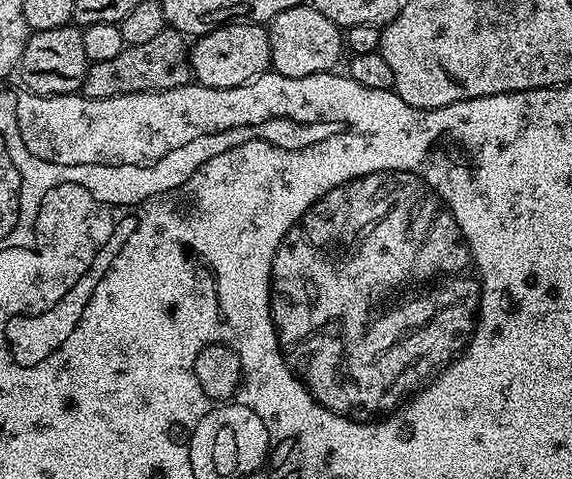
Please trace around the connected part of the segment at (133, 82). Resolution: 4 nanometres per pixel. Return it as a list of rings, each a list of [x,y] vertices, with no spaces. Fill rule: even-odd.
[[[166,29],[152,41],[147,41],[147,45],[126,45],[117,56],[110,57],[107,61],[90,63],[80,94],[86,95],[88,99],[106,99],[131,93],[166,91],[186,86],[190,79],[186,36],[179,31]]]

